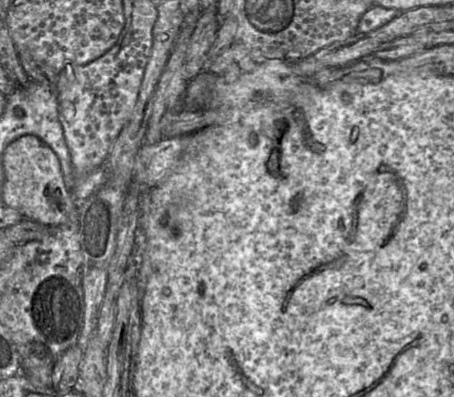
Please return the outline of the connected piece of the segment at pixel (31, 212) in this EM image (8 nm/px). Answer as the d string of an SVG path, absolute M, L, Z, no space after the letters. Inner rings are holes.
M24 135L6 146L3 153L2 203L16 209L24 219L55 226L78 220L78 202L67 187L58 156L44 141Z

